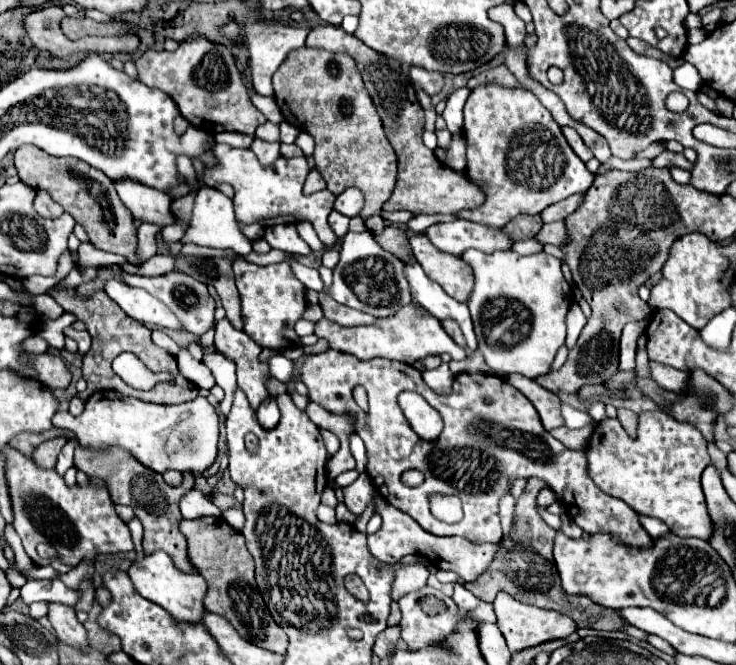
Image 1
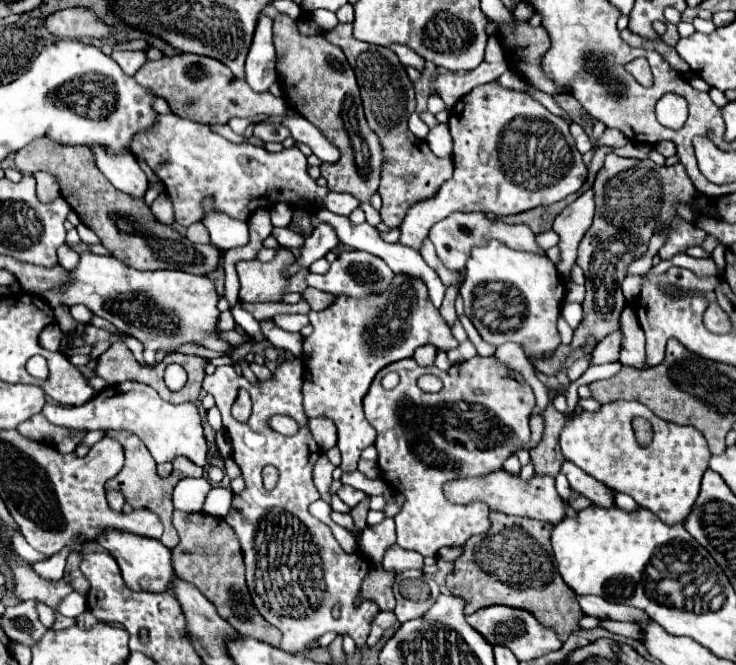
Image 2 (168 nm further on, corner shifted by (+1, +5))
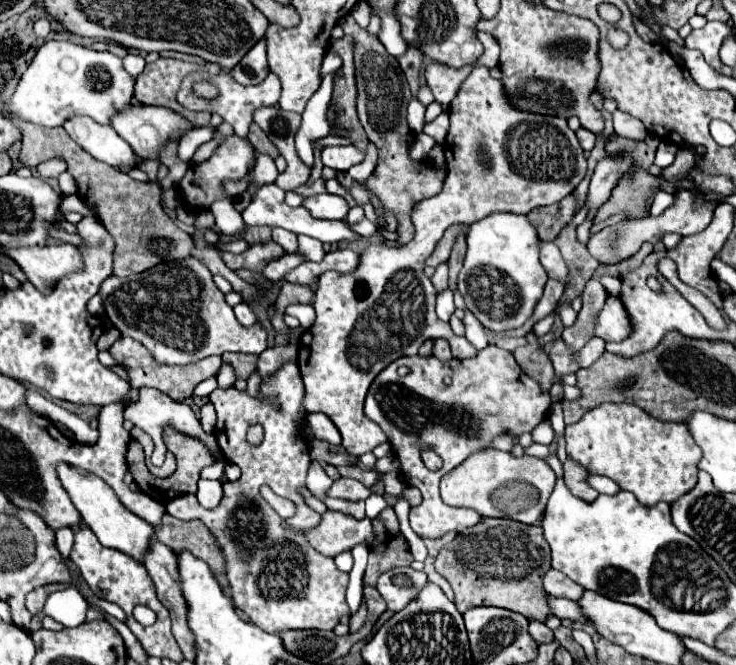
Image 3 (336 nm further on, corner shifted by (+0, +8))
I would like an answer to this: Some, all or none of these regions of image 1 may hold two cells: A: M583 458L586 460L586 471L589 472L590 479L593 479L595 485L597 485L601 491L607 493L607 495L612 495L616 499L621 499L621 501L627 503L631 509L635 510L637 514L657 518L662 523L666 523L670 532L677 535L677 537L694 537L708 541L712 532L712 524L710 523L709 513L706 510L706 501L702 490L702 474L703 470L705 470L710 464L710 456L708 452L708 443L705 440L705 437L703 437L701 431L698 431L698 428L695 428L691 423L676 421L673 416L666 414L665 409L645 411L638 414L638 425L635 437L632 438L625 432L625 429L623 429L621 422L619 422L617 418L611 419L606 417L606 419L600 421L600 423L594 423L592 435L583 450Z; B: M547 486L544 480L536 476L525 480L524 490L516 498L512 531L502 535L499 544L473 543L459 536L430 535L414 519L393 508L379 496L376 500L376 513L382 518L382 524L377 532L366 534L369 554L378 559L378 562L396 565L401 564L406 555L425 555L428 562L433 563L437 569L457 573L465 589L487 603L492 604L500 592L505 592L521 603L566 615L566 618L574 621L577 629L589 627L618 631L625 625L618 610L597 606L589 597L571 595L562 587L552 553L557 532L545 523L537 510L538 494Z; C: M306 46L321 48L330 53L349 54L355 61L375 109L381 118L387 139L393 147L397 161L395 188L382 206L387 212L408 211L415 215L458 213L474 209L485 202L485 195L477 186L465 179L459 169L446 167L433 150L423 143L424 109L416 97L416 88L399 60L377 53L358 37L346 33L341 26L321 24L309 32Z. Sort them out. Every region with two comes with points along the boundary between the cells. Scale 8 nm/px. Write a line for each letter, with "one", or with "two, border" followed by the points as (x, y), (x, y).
A: one
B: two, border (498, 544), (497, 551), (485, 570), (473, 580), (462, 582)
C: one

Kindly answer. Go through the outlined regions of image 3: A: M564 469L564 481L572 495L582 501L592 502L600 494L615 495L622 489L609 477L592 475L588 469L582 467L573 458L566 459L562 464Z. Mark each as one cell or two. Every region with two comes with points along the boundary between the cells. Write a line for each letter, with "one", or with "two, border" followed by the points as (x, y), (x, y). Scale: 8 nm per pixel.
A: two, border (589, 473), (587, 482), (599, 494)

